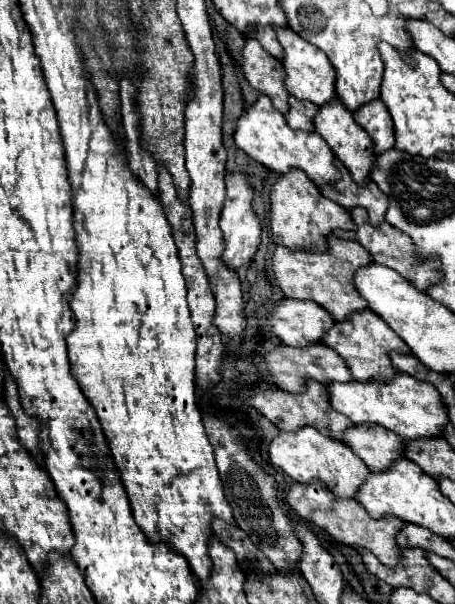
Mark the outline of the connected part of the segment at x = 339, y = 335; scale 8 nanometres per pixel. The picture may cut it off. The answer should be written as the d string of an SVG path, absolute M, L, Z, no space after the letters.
M373 311L353 313L347 321L335 323L333 329L323 337L323 343L327 347L331 347L333 351L337 351L347 361L347 367L349 367L351 375L355 377L355 381L369 381L371 379L371 381L387 383L397 373L391 365L389 353L397 351L397 353L411 355L411 349L407 347L407 343Z

